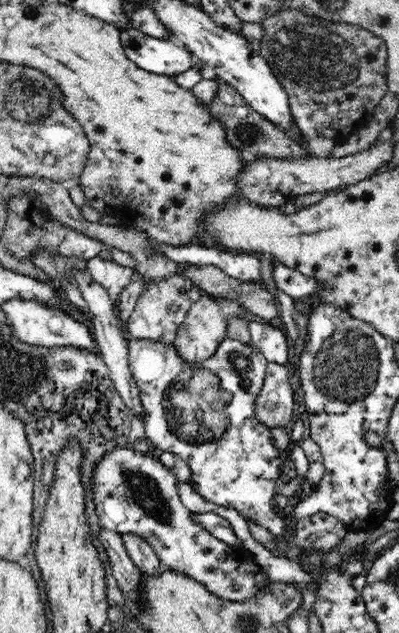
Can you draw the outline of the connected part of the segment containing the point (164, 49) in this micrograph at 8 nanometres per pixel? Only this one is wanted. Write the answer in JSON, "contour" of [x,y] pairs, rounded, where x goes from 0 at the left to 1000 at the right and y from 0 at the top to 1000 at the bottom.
{"contour":[[[323,41],[303,49],[303,63],[321,92],[351,109],[373,112],[376,115],[434,122],[461,115],[461,112],[471,112],[484,104],[486,90],[459,71],[444,68],[434,60],[396,62]]]}

